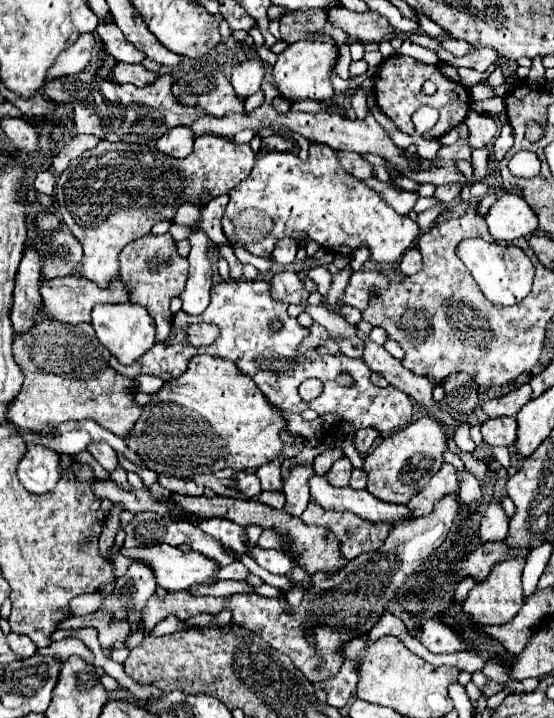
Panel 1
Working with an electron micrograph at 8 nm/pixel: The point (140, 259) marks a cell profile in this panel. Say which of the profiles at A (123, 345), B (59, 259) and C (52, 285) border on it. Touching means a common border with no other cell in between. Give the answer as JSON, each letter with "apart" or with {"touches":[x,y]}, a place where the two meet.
{"A":{"touches":[149,316]},"B":"apart","C":{"touches":[125,288]}}

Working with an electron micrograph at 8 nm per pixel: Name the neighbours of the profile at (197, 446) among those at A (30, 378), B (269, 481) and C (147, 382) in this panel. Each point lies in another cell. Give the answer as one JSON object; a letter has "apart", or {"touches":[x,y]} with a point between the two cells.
{"A":{"touches":[135,422]},"B":{"touches":[266,463]},"C":{"touches":[159,388]}}

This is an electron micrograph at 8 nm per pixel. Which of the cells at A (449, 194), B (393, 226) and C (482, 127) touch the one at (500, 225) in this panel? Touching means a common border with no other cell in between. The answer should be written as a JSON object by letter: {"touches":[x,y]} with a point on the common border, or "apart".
{"A":"apart","B":"apart","C":"apart"}

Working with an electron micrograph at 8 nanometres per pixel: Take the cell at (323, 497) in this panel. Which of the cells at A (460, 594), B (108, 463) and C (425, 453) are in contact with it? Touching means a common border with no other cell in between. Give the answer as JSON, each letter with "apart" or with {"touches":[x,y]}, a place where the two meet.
{"A":"apart","B":"apart","C":{"touches":[384,500]}}

